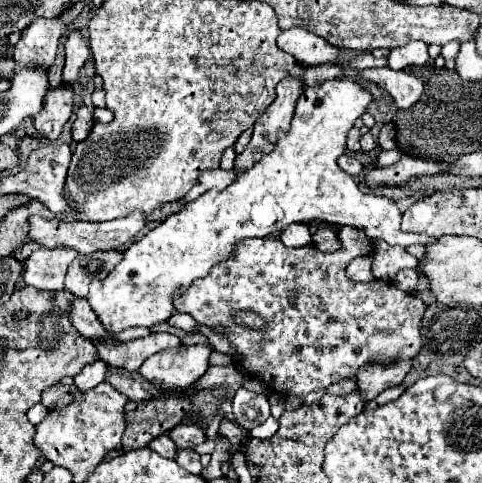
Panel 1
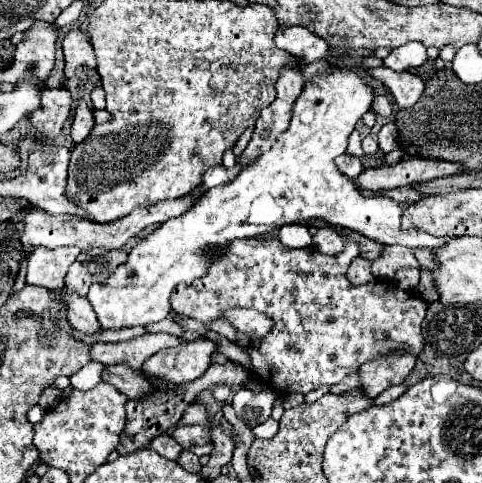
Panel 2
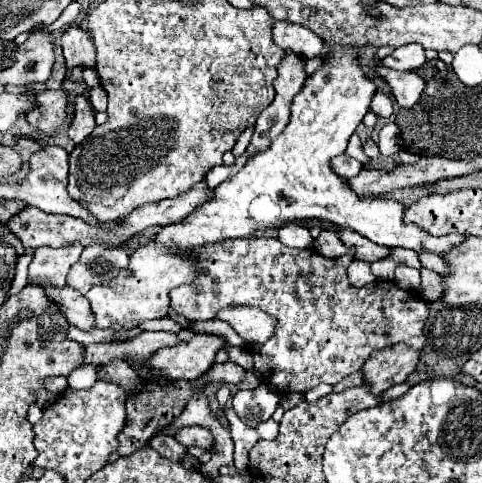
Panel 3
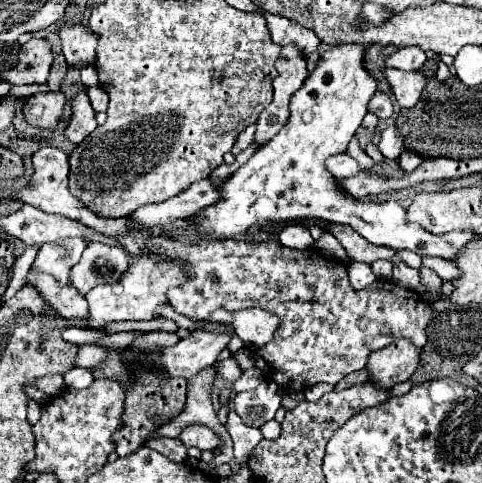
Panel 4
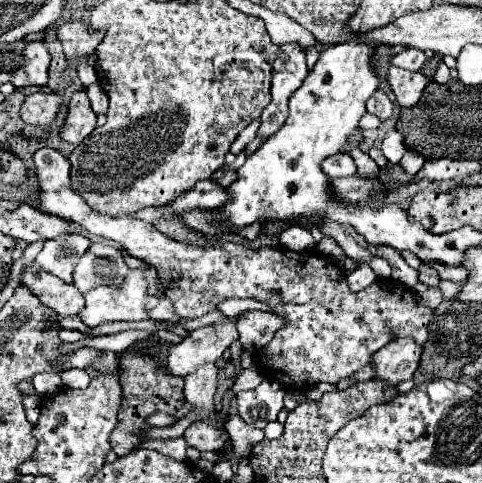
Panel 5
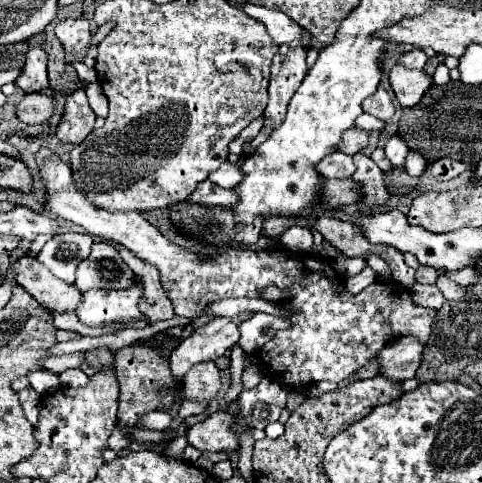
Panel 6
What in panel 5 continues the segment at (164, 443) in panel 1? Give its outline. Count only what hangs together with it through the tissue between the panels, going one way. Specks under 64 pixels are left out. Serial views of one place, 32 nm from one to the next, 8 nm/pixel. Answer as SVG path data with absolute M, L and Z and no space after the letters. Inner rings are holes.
M182 438L176 440L144 440L144 444L140 444L142 448L152 448L176 462L184 462L186 460L186 442Z

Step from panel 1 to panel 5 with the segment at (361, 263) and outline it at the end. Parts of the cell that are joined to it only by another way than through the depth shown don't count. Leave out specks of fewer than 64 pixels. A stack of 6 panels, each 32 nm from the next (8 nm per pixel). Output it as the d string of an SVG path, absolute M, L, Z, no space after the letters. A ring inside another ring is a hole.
M358 264L352 272L348 272L348 284L354 292L364 290L366 286L370 286L376 280L376 274L372 272L372 268L368 264Z

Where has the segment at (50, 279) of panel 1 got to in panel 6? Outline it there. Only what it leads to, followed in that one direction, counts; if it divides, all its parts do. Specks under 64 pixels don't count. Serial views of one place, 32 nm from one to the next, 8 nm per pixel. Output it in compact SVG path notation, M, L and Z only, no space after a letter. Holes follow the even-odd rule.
M62 234L48 240L36 256L54 276L66 284L74 284L74 270L78 260L88 256L92 238L88 234Z

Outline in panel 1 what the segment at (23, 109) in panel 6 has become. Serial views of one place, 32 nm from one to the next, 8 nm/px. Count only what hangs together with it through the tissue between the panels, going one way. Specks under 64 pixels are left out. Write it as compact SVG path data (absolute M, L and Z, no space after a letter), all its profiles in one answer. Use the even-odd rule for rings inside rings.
M70 86L54 88L52 92L48 92L48 98L44 98L44 112L36 114L34 126L44 138L56 140L62 132L62 126L68 122L72 110L74 110L72 88Z

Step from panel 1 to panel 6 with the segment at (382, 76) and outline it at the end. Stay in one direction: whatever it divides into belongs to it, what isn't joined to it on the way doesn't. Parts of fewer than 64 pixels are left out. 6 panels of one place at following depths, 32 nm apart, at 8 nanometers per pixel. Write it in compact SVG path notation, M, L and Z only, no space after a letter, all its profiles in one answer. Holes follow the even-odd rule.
M394 66L390 70L390 84L400 106L412 108L420 102L422 94L430 88L432 78L422 70L408 70L402 66Z

